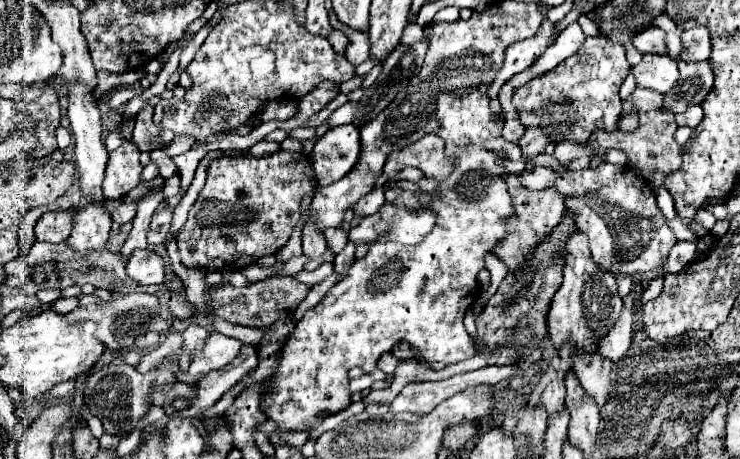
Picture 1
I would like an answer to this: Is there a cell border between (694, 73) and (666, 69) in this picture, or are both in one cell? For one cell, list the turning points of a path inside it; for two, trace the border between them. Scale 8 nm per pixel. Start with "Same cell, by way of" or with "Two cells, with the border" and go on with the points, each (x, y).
Two cells, with the border (663, 95), (665, 93), (669, 93), (669, 91), (673, 90), (674, 86), (677, 85), (677, 81), (679, 78), (677, 61)

